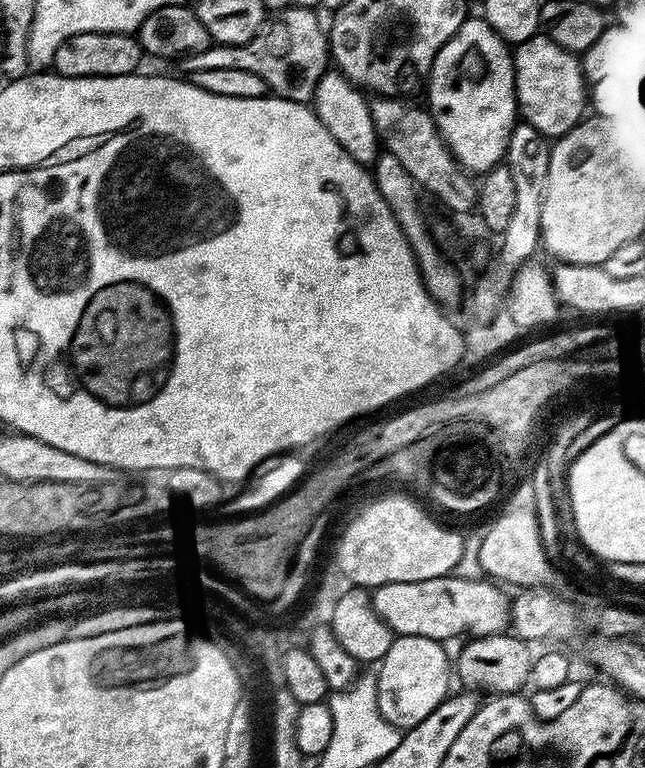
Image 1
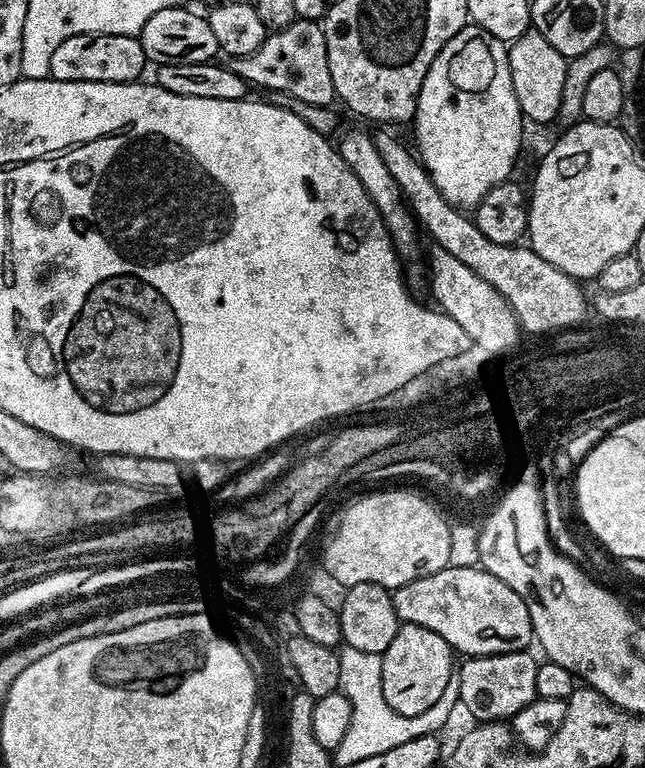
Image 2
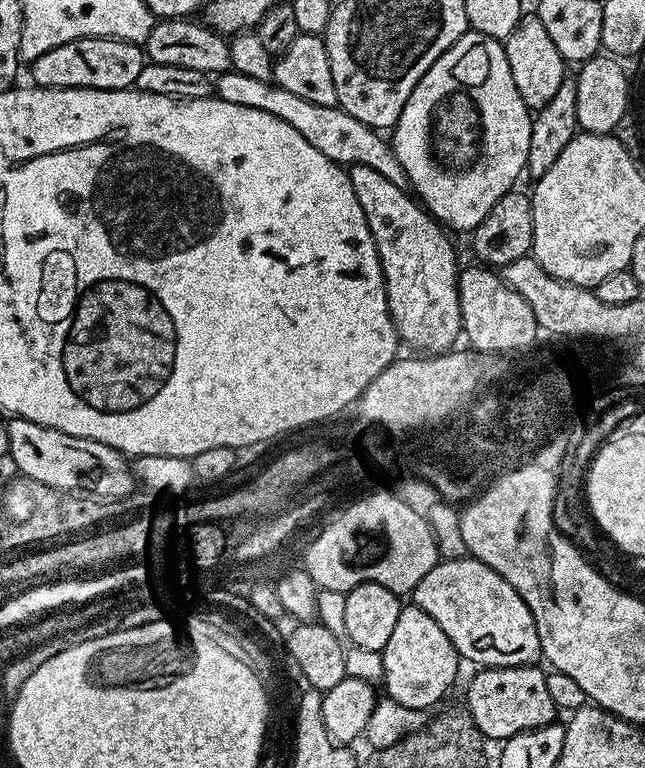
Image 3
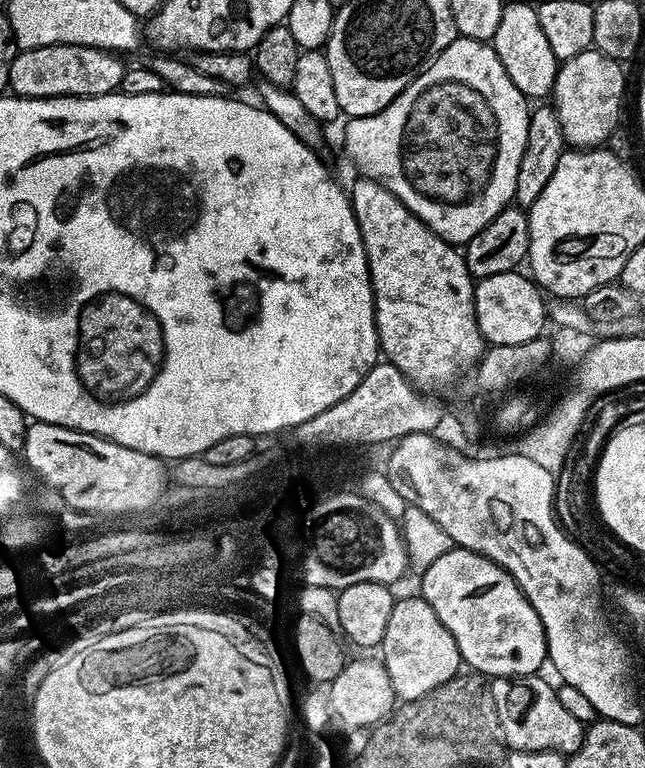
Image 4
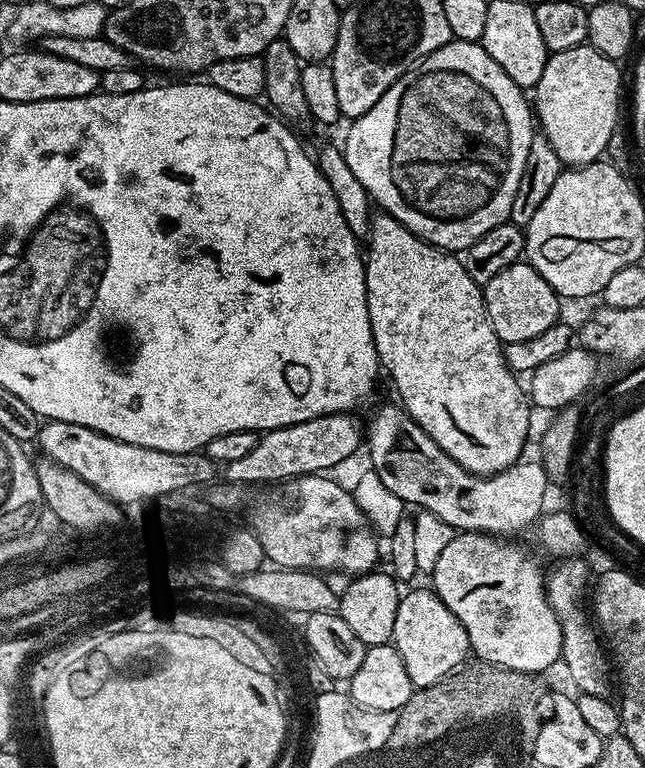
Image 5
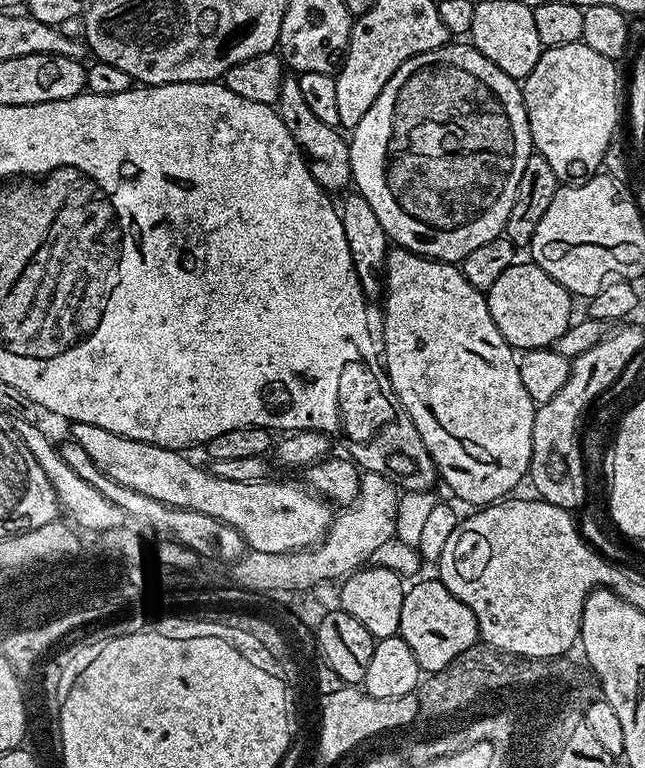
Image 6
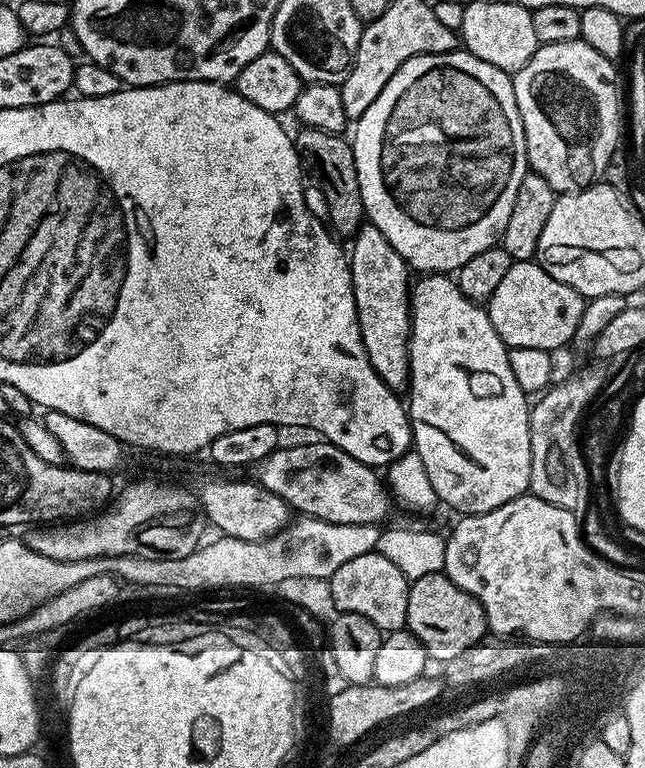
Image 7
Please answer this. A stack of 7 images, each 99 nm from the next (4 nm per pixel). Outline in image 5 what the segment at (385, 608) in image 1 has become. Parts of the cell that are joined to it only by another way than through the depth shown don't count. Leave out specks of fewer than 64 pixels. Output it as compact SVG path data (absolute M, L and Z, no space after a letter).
M460 532L456 534L450 544L446 546L446 550L443 550L442 554L439 555L437 565L434 566L430 573L430 579L432 579L430 584L436 596L442 598L442 602L446 602L446 606L456 615L458 622L462 622L462 626L468 635L469 649L471 649L479 659L495 664L497 669L504 670L504 668L509 668L512 672L544 672L555 660L557 663L557 661L561 659L563 628L556 617L556 612L552 609L548 601L545 573L543 571L540 573L539 566L516 545L516 542L508 538L490 536L487 532Z

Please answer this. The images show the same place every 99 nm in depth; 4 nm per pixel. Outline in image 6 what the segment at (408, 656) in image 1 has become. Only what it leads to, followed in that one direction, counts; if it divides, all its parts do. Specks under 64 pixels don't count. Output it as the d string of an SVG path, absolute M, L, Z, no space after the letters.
M417 579L412 585L417 584L405 591L398 635L406 642L406 646L410 646L410 650L414 650L414 658L418 658L421 669L431 674L450 666L458 654L474 647L478 643L480 631L474 610L470 610L466 602L454 598L454 594L446 590L440 579L422 579Z

